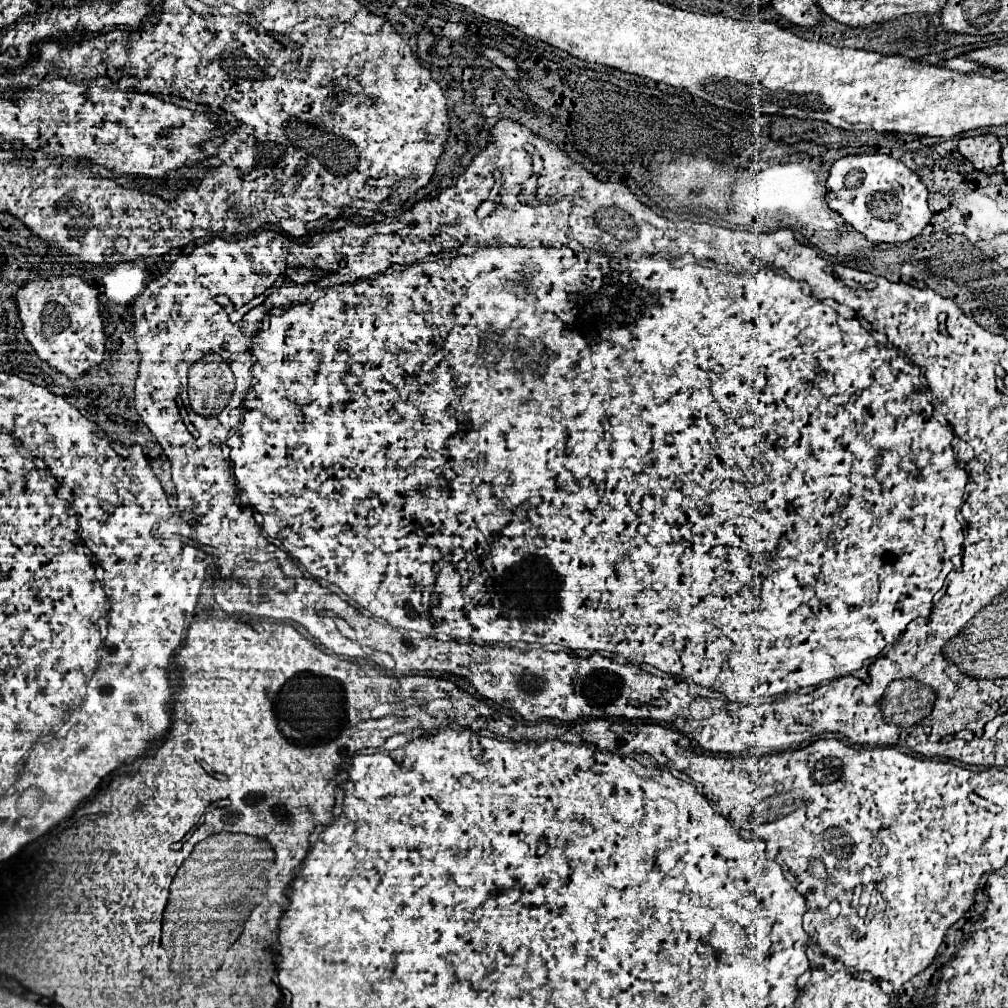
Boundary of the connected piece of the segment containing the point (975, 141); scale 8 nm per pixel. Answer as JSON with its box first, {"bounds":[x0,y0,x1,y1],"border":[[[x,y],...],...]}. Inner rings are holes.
{"bounds":[958,134,1000,174],"border":[[[978,134],[958,140],[958,152],[974,164],[974,168],[992,174],[1000,162],[1000,142],[994,134]]]}

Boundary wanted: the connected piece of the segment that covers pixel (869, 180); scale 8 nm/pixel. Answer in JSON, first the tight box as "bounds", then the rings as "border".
{"bounds":[826,154,932,244],"border":[[[852,154],[852,156],[844,156],[844,158],[836,160],[830,166],[826,182],[828,182],[826,202],[828,202],[830,210],[838,212],[848,224],[854,226],[854,230],[862,232],[874,244],[880,244],[880,242],[888,242],[888,244],[906,242],[906,240],[918,236],[932,218],[932,212],[928,208],[928,190],[920,182],[918,174],[914,174],[906,164],[902,164],[900,160],[894,160],[888,154]]]}

